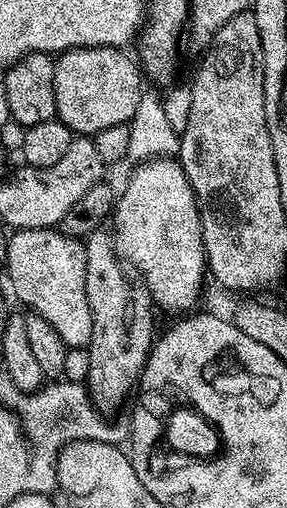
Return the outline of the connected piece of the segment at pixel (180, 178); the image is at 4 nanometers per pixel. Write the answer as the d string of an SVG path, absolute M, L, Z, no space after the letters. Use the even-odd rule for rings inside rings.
M176 158L150 159L136 169L125 192L120 192L111 216L112 222L117 222L117 232L111 235L113 250L136 272L160 310L162 307L165 311L192 312L205 279L207 283L197 198Z

